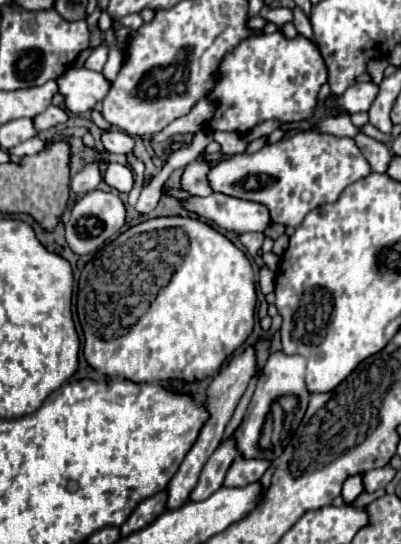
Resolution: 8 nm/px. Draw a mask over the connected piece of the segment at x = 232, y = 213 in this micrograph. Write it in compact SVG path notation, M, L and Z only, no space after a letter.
M212 193L210 197L192 197L182 205L234 233L264 231L270 225L270 211L266 211L262 203L250 203L222 193Z

